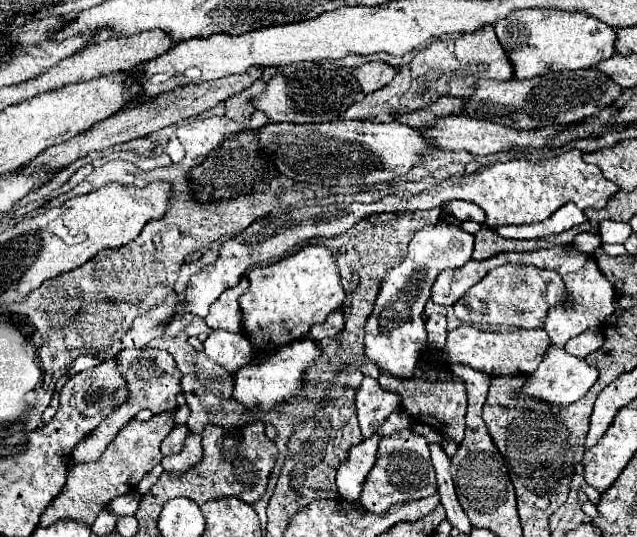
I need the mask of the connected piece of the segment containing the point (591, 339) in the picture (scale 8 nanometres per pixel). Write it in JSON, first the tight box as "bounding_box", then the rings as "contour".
{"bounding_box":[565,328,605,358],"contour":[[[589,328],[589,330],[585,330],[583,334],[571,338],[571,340],[565,344],[565,350],[567,350],[569,354],[573,354],[573,356],[585,358],[587,354],[595,352],[597,348],[601,348],[603,340],[605,340],[605,338],[603,338],[601,328]]]}

